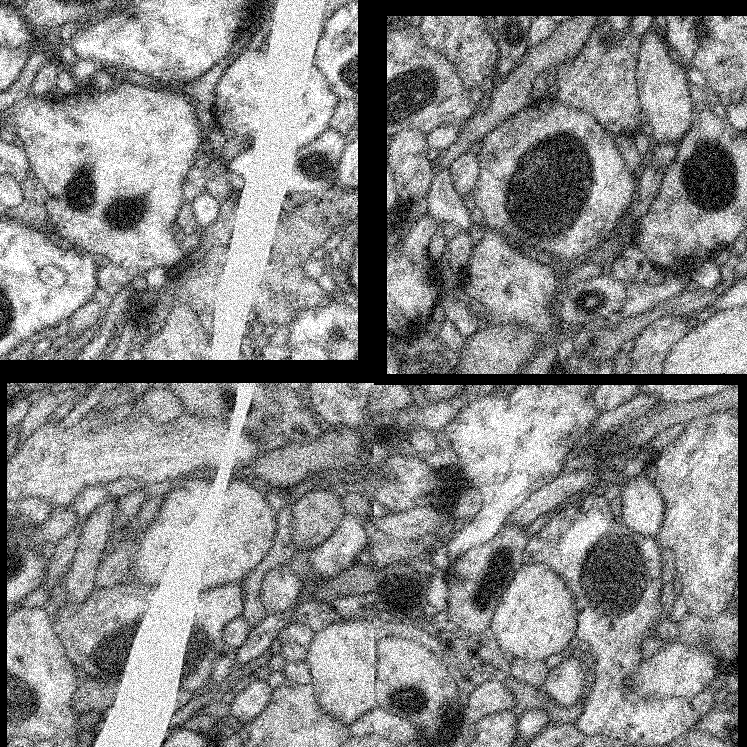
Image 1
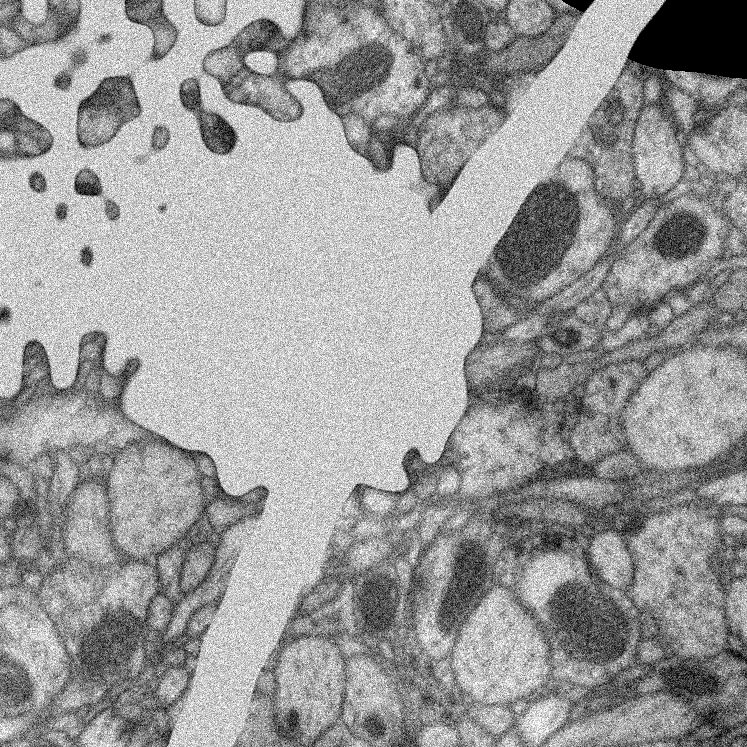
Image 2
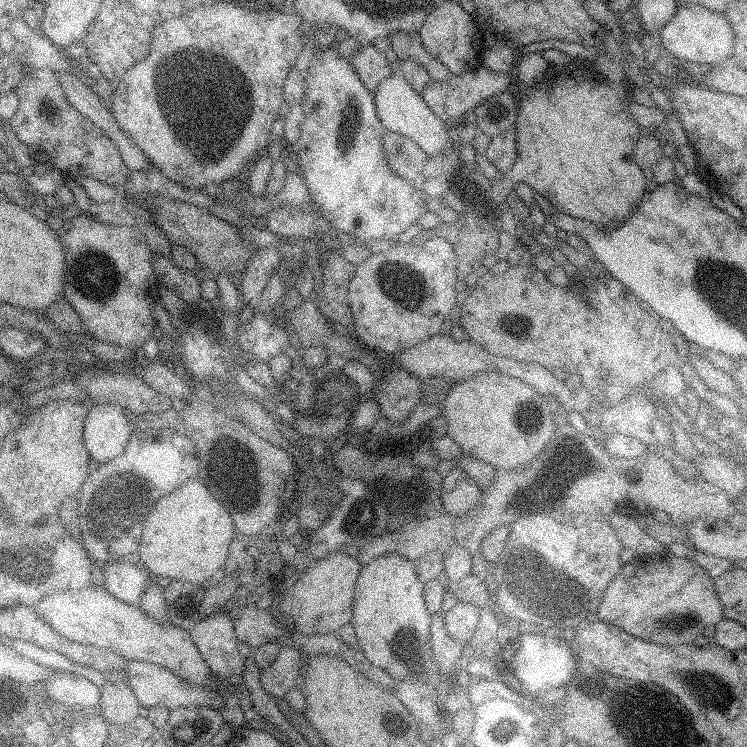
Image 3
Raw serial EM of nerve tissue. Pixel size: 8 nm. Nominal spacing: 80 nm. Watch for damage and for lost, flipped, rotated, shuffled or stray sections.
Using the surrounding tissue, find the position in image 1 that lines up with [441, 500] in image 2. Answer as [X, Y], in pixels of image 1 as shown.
[464, 513]

